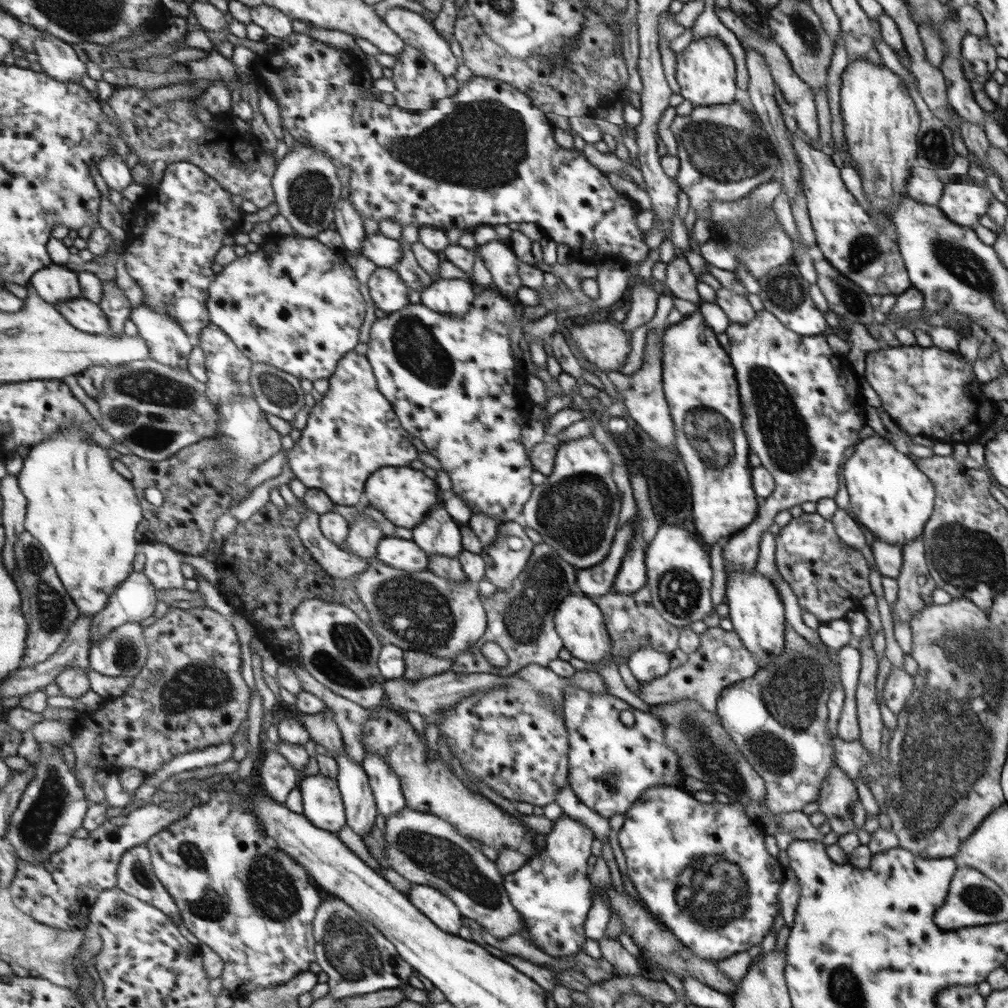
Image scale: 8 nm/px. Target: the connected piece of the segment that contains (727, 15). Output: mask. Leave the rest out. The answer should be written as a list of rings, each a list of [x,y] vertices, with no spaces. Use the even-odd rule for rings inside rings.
[[[713,4],[713,12],[715,12],[715,16],[717,16],[719,22],[737,37],[737,40],[742,43],[742,46],[752,48],[752,50],[758,52],[763,57],[776,89],[781,92],[783,99],[789,106],[791,106],[791,110],[793,110],[793,118],[797,128],[799,128],[809,140],[818,141],[819,126],[817,125],[817,112],[815,111],[815,104],[813,103],[814,96],[811,94],[809,86],[805,84],[805,82],[801,82],[797,73],[792,71],[789,59],[781,50],[781,47],[773,40],[762,40],[759,36],[750,33],[743,24],[741,18],[739,18],[733,11],[729,10],[729,8],[724,10],[718,9],[715,4]]]

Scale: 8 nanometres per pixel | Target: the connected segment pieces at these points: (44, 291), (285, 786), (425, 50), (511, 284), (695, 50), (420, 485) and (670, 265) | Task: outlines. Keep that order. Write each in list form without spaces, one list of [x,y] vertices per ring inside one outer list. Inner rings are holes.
[[[55,262],[36,272],[31,282],[39,296],[55,306],[69,299],[83,297],[78,273]]]
[[[265,747],[263,751],[261,773],[262,783],[268,793],[276,801],[284,803],[289,793],[297,786],[297,770],[279,751]]]
[[[391,8],[384,16],[386,24],[405,42],[418,48],[446,78],[455,76],[459,62],[451,52],[449,41],[437,30],[433,22],[425,20],[405,8]]]
[[[491,241],[477,247],[480,258],[484,262],[484,266],[490,271],[493,278],[493,284],[496,288],[507,297],[517,296],[517,290],[524,286],[520,273],[520,260],[517,254],[511,249],[508,242]]]
[[[704,36],[693,40],[683,49],[675,54],[677,85],[679,94],[688,100],[693,107],[707,107],[716,104],[731,104],[735,100],[735,68],[729,52],[723,48],[715,36]]]
[[[409,466],[381,467],[366,483],[369,504],[382,512],[393,524],[413,530],[419,526],[435,505],[439,505],[439,488],[435,479]]]
[[[674,256],[674,259],[667,263],[664,283],[668,288],[667,292],[673,297],[700,304],[701,297],[696,289],[699,279],[691,273],[689,268],[690,266],[687,265],[685,258]]]

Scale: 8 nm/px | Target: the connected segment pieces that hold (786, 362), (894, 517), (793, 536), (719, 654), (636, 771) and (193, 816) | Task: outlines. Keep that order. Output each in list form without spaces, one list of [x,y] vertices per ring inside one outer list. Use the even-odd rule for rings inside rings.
[[[765,309],[755,311],[755,316],[745,324],[729,322],[724,333],[727,335],[728,342],[731,346],[729,349],[729,358],[731,358],[731,366],[735,368],[735,378],[737,378],[737,384],[739,384],[739,386],[737,386],[737,392],[739,392],[739,402],[742,412],[742,430],[745,432],[747,442],[749,442],[751,453],[759,458],[761,467],[767,470],[774,480],[774,490],[771,492],[771,495],[767,496],[767,499],[760,501],[758,518],[752,520],[746,528],[736,532],[734,536],[730,536],[730,538],[721,545],[721,557],[723,557],[725,572],[741,571],[741,573],[751,574],[757,571],[755,564],[757,564],[758,561],[758,551],[761,549],[762,532],[767,531],[767,528],[774,523],[774,516],[777,515],[779,511],[800,505],[802,502],[815,503],[820,499],[833,499],[835,497],[837,484],[839,484],[839,482],[837,482],[839,462],[841,462],[841,458],[843,458],[843,452],[857,440],[857,430],[863,426],[863,400],[861,400],[859,394],[857,394],[856,374],[853,374],[853,370],[849,368],[847,362],[841,362],[841,360],[829,350],[829,346],[825,344],[823,335],[801,336],[799,333],[794,333],[791,329],[788,329],[774,313],[767,312]]]
[[[873,434],[859,441],[859,444],[855,445],[855,449],[852,450],[851,456],[847,458],[847,463],[843,467],[843,476],[849,495],[849,510],[853,512],[855,520],[861,523],[861,526],[865,526],[874,538],[903,546],[922,534],[922,528],[932,513],[933,486],[923,471],[913,466],[913,462],[905,454],[897,452],[885,438]]]
[[[813,513],[791,517],[774,536],[774,562],[778,574],[795,595],[800,610],[812,614],[818,622],[843,619],[847,611],[857,611],[863,598],[871,594],[867,574],[869,568],[861,552],[844,544],[833,531],[831,521]]]
[[[707,627],[699,634],[698,647],[688,653],[687,661],[649,682],[637,680],[640,685],[639,692],[636,691],[634,694],[648,706],[663,705],[688,698],[694,700],[703,711],[713,715],[716,714],[718,699],[723,696],[725,689],[755,675],[758,669],[754,657],[736,633],[727,631],[727,628]]]
[[[566,686],[564,688],[564,699],[561,705],[561,710],[564,719],[564,725],[567,731],[567,740],[568,740],[568,751],[567,751],[567,768],[569,769],[569,779],[568,786],[575,793],[575,796],[578,797],[584,805],[587,805],[587,808],[590,808],[593,812],[598,813],[599,816],[609,819],[613,814],[624,814],[628,808],[632,806],[640,798],[640,795],[643,792],[646,792],[652,786],[656,784],[664,784],[665,786],[677,786],[675,782],[675,774],[677,771],[680,771],[680,764],[678,763],[678,754],[671,748],[668,747],[664,741],[664,724],[659,717],[651,715],[648,712],[641,712],[641,710],[636,710],[624,702],[623,700],[609,694],[593,694],[592,692],[587,692],[582,688],[575,688],[574,686]],[[622,710],[627,710],[633,715],[633,724],[631,726],[626,726],[621,723],[619,719],[619,713]]]
[[[223,790],[210,791],[207,803],[195,803],[185,818],[171,823],[167,828],[164,828],[153,838],[150,838],[145,844],[151,851],[156,875],[166,885],[171,896],[175,898],[175,903],[179,905],[179,911],[181,911],[181,917],[183,917],[186,928],[200,943],[210,947],[224,960],[224,972],[221,977],[223,988],[227,989],[234,996],[244,996],[249,992],[259,991],[259,989],[287,985],[299,973],[310,972],[309,968],[311,968],[313,962],[316,962],[317,958],[314,921],[319,911],[319,906],[321,906],[322,890],[317,890],[311,884],[312,877],[309,876],[304,866],[301,866],[292,856],[289,856],[285,850],[274,846],[274,842],[270,840],[264,828],[258,822],[258,816],[252,810],[251,803],[252,800],[250,798],[246,795],[235,793],[234,790],[229,792]]]

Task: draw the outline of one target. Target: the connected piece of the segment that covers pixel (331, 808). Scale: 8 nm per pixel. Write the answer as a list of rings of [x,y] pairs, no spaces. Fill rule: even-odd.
[[[319,773],[309,775],[303,777],[299,788],[304,800],[303,813],[317,828],[336,833],[348,824],[337,779]]]

